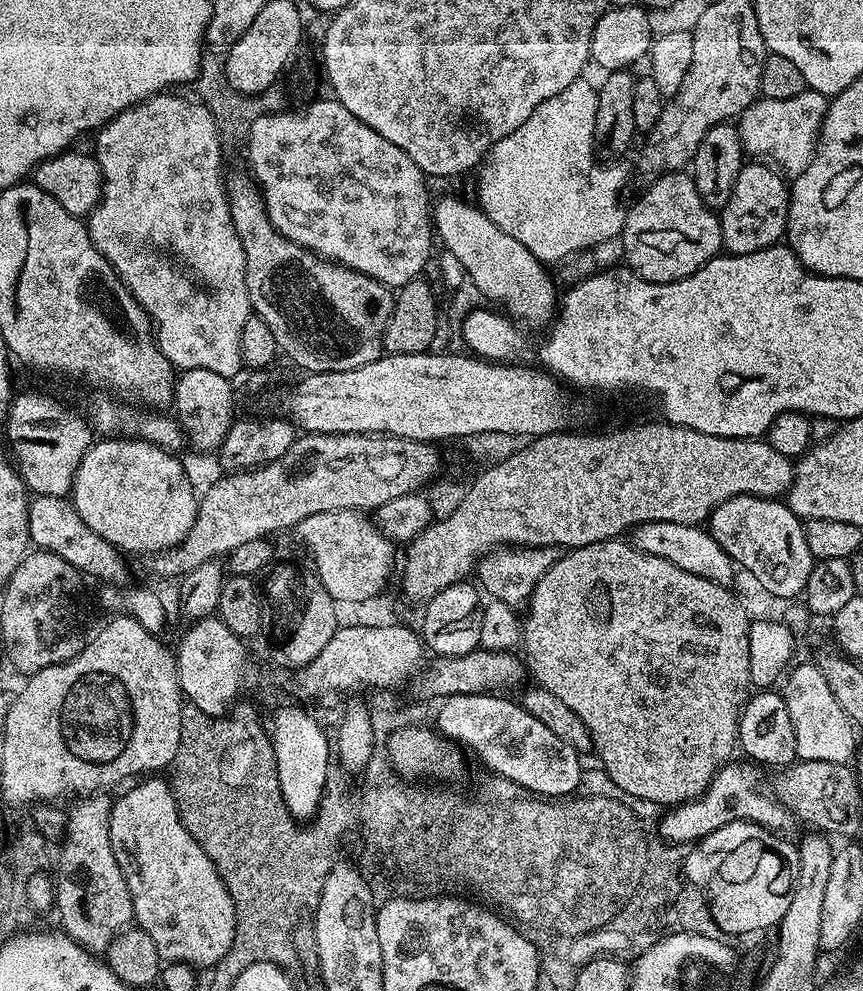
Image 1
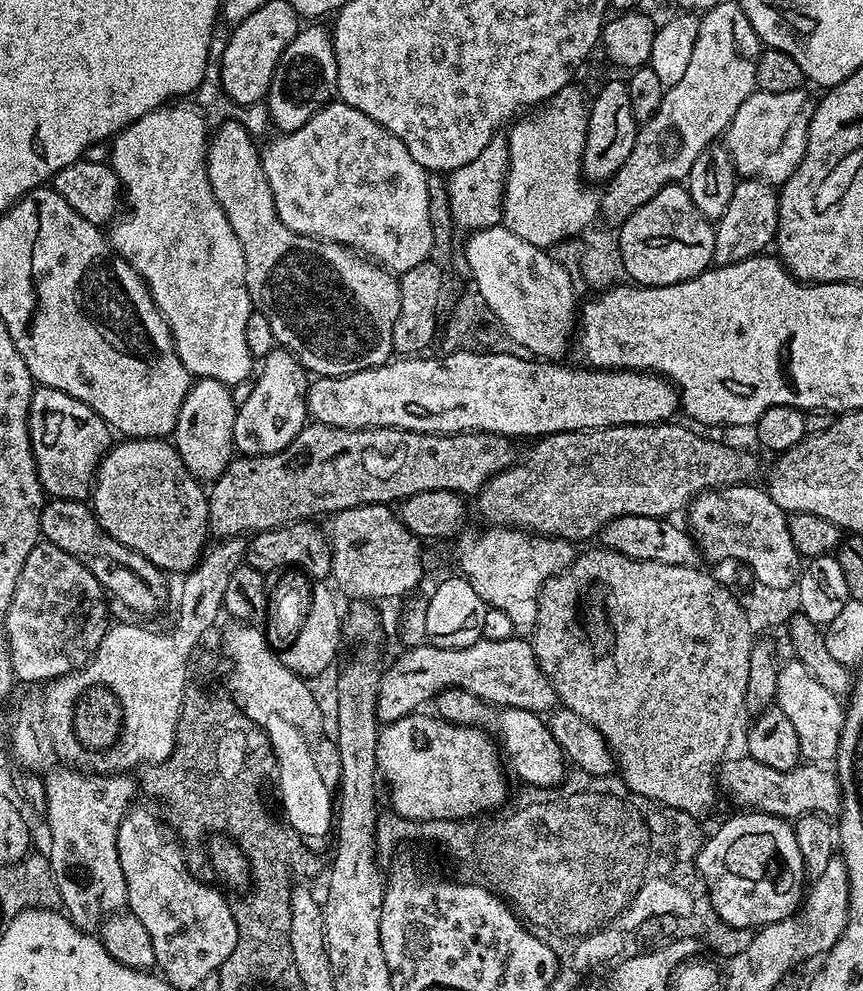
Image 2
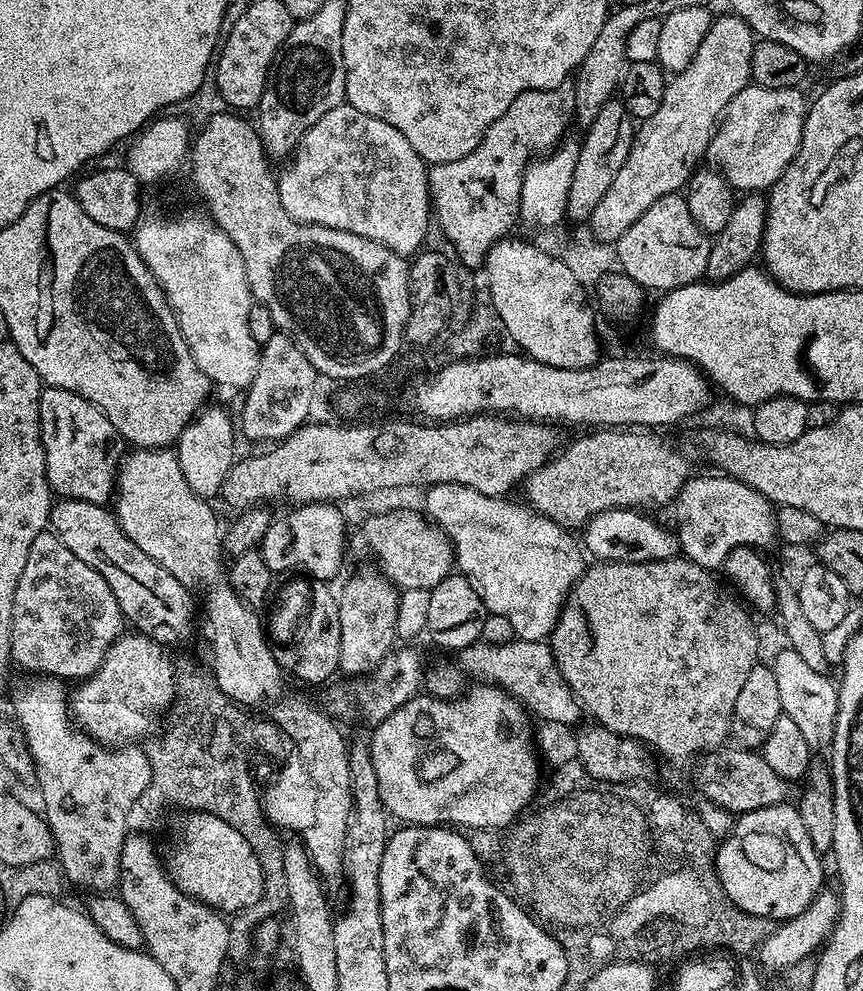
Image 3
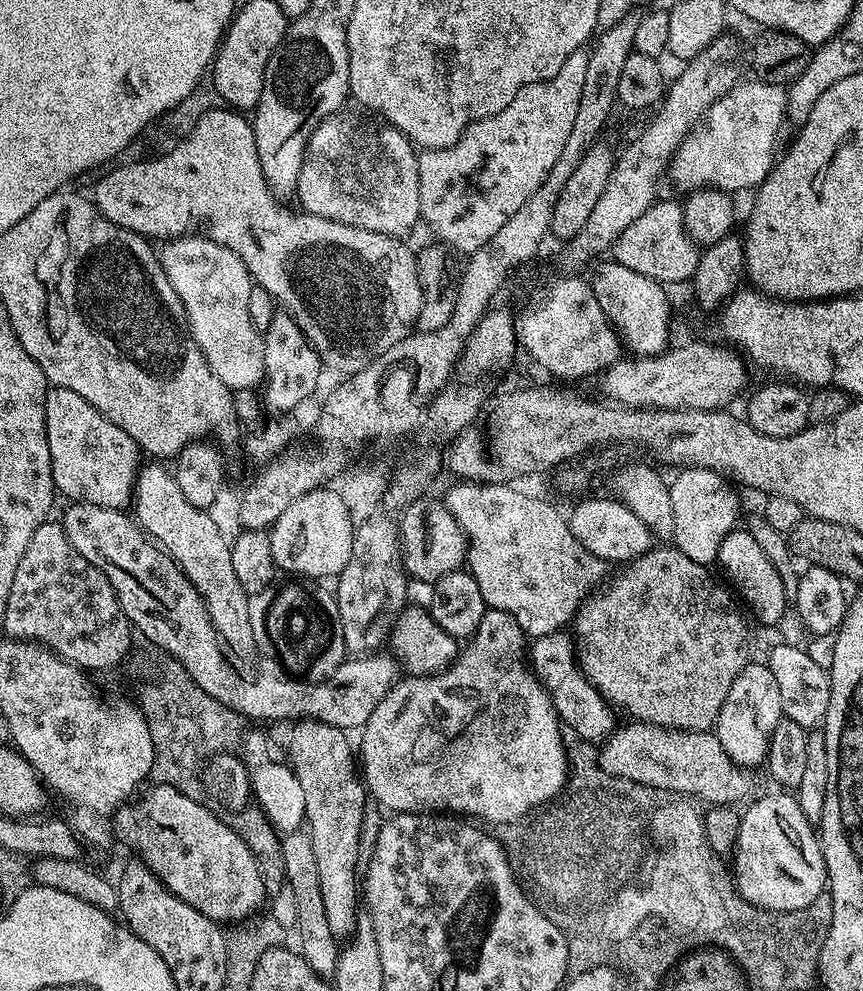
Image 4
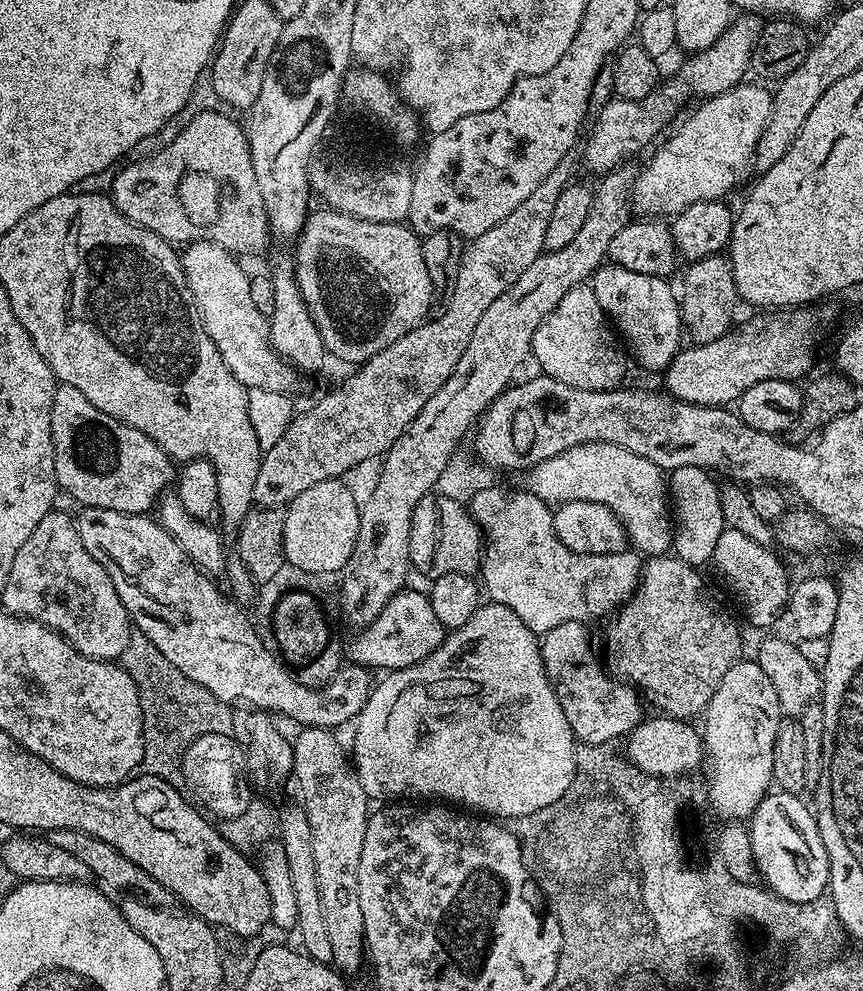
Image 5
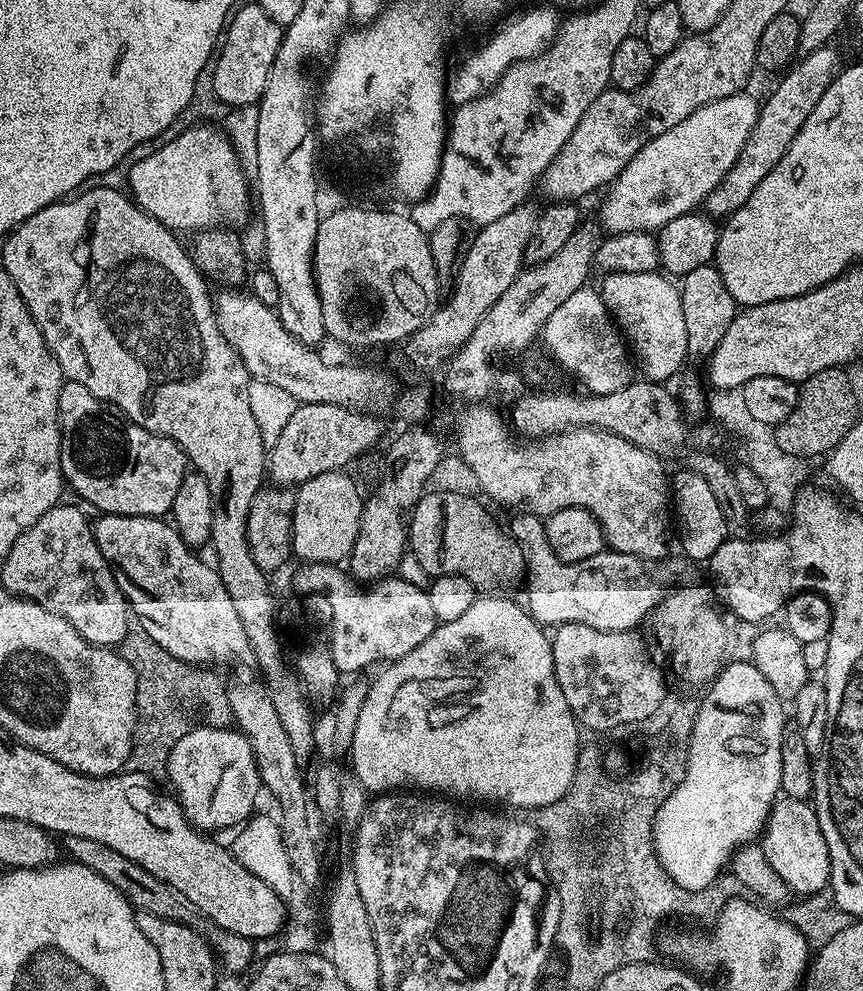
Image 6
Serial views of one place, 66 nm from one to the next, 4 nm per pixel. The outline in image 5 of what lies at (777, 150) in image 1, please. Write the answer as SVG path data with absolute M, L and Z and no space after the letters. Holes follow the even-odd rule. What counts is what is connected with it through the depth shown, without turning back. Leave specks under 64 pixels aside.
M741 82L736 85L735 88L730 89L728 92L723 92L722 94L718 94L717 96L707 97L703 101L704 104L700 109L697 110L696 113L693 114L692 117L689 118L688 121L685 122L684 125L681 126L680 129L677 130L676 133L673 134L672 137L669 138L668 141L665 142L664 145L661 146L660 149L656 152L656 157L653 158L652 161L649 162L648 165L643 169L642 167L639 169L636 183L632 185L632 198L630 201L631 207L633 209L636 208L641 217L644 218L671 218L679 214L682 210L686 210L686 206L694 206L694 202L702 202L703 200L719 200L721 198L727 197L727 192L731 190L732 187L735 186L736 183L739 182L740 179L743 178L744 175L747 174L748 168L753 167L754 157L756 155L756 147L758 146L758 142L762 138L762 130L766 130L766 122L770 118L770 114L772 113L772 102L774 99L773 93L771 91L768 92L761 86L759 83L756 84L748 84L749 82Z

